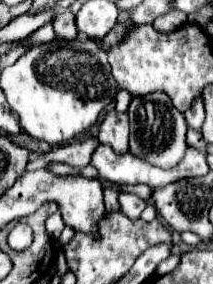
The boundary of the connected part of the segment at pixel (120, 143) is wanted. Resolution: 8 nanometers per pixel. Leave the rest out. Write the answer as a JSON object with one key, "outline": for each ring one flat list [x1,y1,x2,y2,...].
{"outline":[[109,111,99,125,99,141,111,145,117,153,129,151,129,119,127,113]]}

